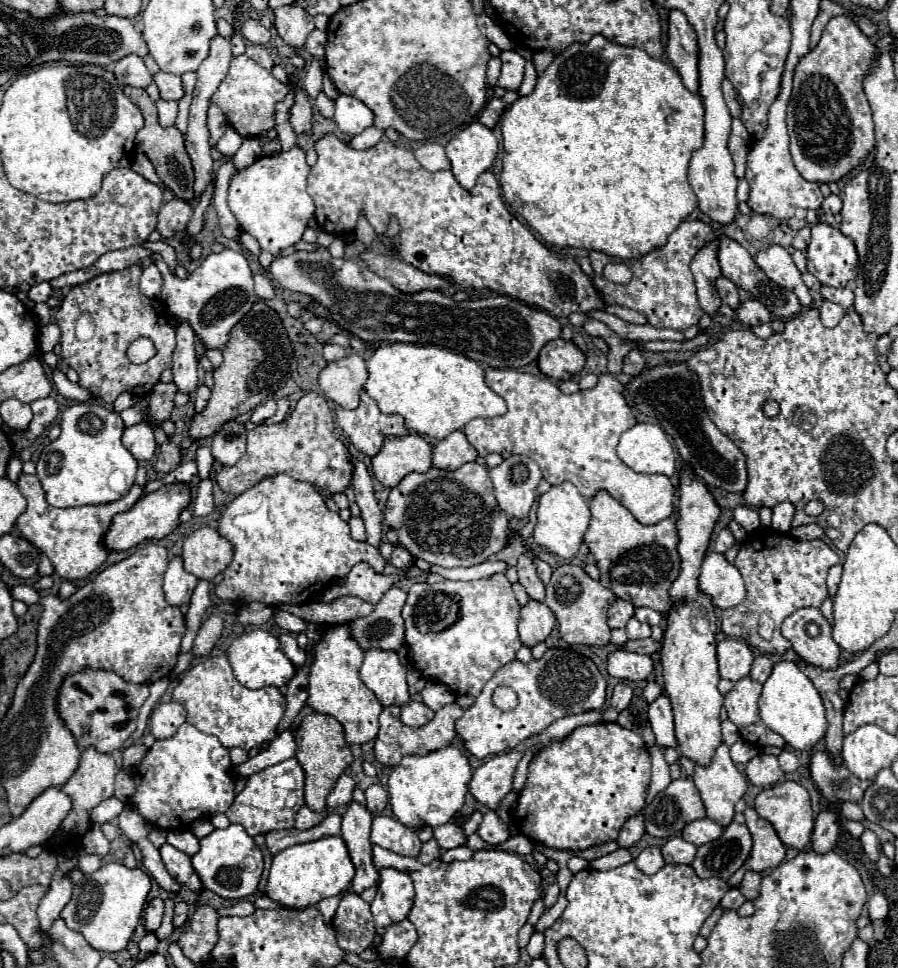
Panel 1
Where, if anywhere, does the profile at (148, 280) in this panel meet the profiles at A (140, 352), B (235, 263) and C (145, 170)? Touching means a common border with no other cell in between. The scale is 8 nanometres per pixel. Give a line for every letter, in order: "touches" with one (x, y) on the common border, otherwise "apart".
A: apart
B: touches (162, 277)
C: apart

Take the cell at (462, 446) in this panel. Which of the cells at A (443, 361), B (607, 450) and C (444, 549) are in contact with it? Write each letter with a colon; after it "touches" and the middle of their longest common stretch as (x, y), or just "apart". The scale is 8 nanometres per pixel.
A: touches (448, 435)
B: touches (470, 443)
C: touches (453, 469)

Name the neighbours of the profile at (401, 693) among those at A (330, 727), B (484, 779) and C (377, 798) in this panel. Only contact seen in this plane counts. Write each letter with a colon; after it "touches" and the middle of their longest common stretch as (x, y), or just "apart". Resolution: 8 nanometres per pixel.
A: apart
B: apart
C: apart

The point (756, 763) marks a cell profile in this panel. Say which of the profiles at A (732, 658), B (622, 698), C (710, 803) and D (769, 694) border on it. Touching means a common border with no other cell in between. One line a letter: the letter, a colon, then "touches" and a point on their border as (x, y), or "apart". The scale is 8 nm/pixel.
A: apart
B: apart
C: touches (746, 778)
D: apart

